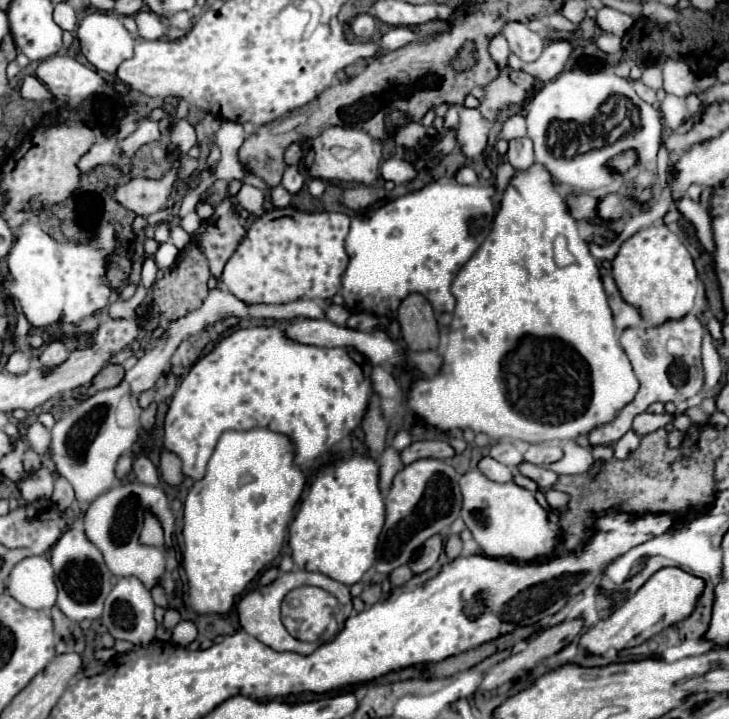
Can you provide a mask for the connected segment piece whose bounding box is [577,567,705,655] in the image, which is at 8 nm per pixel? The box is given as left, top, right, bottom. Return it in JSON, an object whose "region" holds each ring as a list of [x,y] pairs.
{"region":[[[663,567],[657,573],[653,573],[647,579],[647,583],[637,593],[631,595],[631,599],[623,601],[615,609],[615,613],[587,627],[579,635],[577,645],[589,655],[605,655],[611,647],[617,651],[637,647],[649,637],[661,633],[663,629],[687,619],[693,613],[697,599],[703,595],[703,589],[705,581],[701,577],[695,577],[679,567]]]}

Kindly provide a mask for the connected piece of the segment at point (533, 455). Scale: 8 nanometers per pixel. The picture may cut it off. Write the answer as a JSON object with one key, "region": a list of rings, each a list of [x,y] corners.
{"region":[[[531,445],[525,453],[525,461],[533,465],[549,465],[563,457],[563,449],[559,445]]]}

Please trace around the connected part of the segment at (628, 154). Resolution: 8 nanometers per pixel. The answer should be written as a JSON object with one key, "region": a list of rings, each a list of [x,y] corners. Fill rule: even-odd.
{"region":[[[625,151],[625,153],[617,155],[615,159],[611,159],[609,165],[615,169],[615,173],[625,175],[633,165],[637,165],[637,155],[633,151]]]}

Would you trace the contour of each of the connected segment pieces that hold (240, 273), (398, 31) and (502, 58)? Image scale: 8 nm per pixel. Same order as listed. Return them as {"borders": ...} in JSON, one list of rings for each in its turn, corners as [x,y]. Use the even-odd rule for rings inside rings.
{"borders":[[[[271,209],[249,227],[235,255],[227,261],[221,281],[247,305],[281,305],[301,297],[331,299],[341,289],[341,277],[349,263],[345,253],[347,231],[349,217],[345,213]]],[[[393,27],[381,37],[381,47],[383,47],[383,51],[395,51],[395,49],[401,49],[401,47],[405,47],[407,43],[411,43],[415,39],[417,39],[417,33],[413,29]]],[[[499,33],[491,39],[491,45],[489,45],[489,53],[493,57],[493,61],[497,63],[499,69],[503,69],[507,65],[507,59],[509,59],[509,47],[507,47],[507,41],[505,37]]]]}

